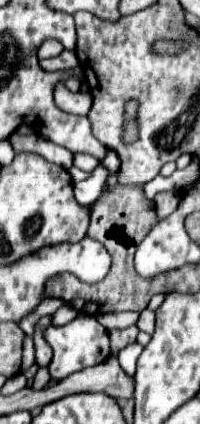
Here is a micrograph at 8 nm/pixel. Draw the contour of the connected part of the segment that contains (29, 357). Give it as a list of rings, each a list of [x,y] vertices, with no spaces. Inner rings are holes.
[[[25,335],[25,339],[23,339],[23,367],[21,367],[21,371],[23,369],[27,369],[29,365],[33,365],[35,363],[35,349],[33,349],[33,339],[29,337],[29,335]]]

